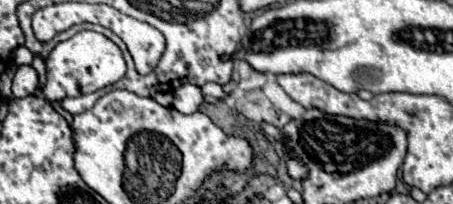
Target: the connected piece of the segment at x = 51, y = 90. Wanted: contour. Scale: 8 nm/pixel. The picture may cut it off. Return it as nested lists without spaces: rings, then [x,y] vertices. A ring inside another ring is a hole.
[[[80,31],[68,41],[56,45],[56,49],[46,59],[46,69],[48,81],[46,87],[42,89],[42,95],[48,101],[60,101],[64,97],[78,97],[114,85],[124,77],[126,61],[118,45],[114,45],[108,37],[94,31]]]

